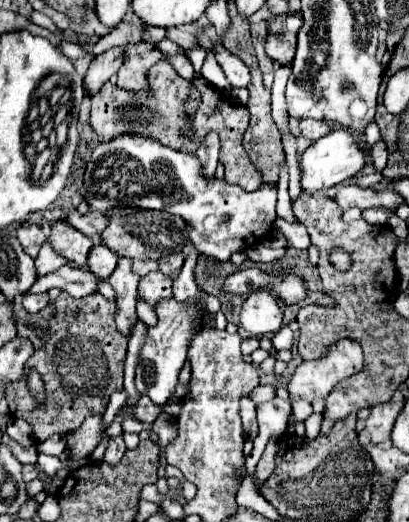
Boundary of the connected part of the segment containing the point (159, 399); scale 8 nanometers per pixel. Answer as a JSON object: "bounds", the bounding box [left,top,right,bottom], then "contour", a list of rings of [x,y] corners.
{"bounds":[136,299,214,407],"contour":[[[166,299],[160,301],[156,307],[156,317],[158,323],[154,327],[146,325],[146,337],[140,347],[138,355],[138,365],[136,365],[136,389],[144,395],[148,395],[156,405],[164,407],[166,401],[170,399],[176,383],[178,383],[178,373],[188,359],[188,347],[196,331],[208,327],[214,329],[214,317],[204,311],[200,313],[192,303],[188,301],[176,301],[176,299]]]}

